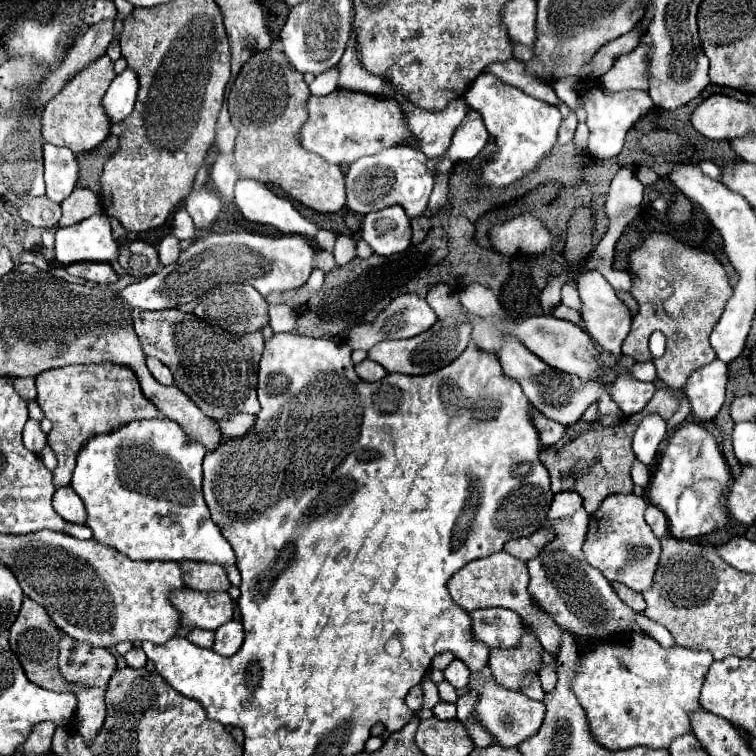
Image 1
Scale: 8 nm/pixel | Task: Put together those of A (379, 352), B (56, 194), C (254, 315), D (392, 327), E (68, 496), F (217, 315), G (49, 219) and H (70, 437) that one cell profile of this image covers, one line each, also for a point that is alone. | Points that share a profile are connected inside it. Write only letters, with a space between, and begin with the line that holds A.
A
B
C F
D
E
G
H

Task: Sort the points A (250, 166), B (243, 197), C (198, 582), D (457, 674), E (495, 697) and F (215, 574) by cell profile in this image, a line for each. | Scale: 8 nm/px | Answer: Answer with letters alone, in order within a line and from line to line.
A
B
C F
D
E

